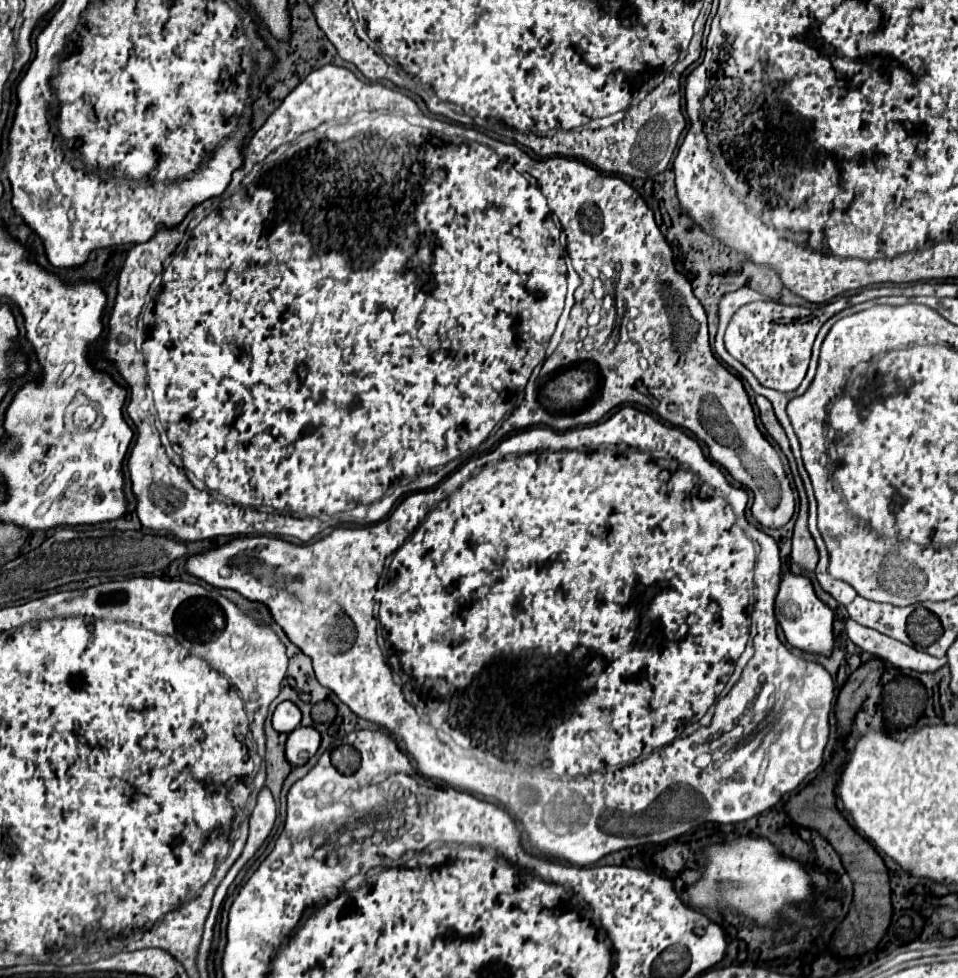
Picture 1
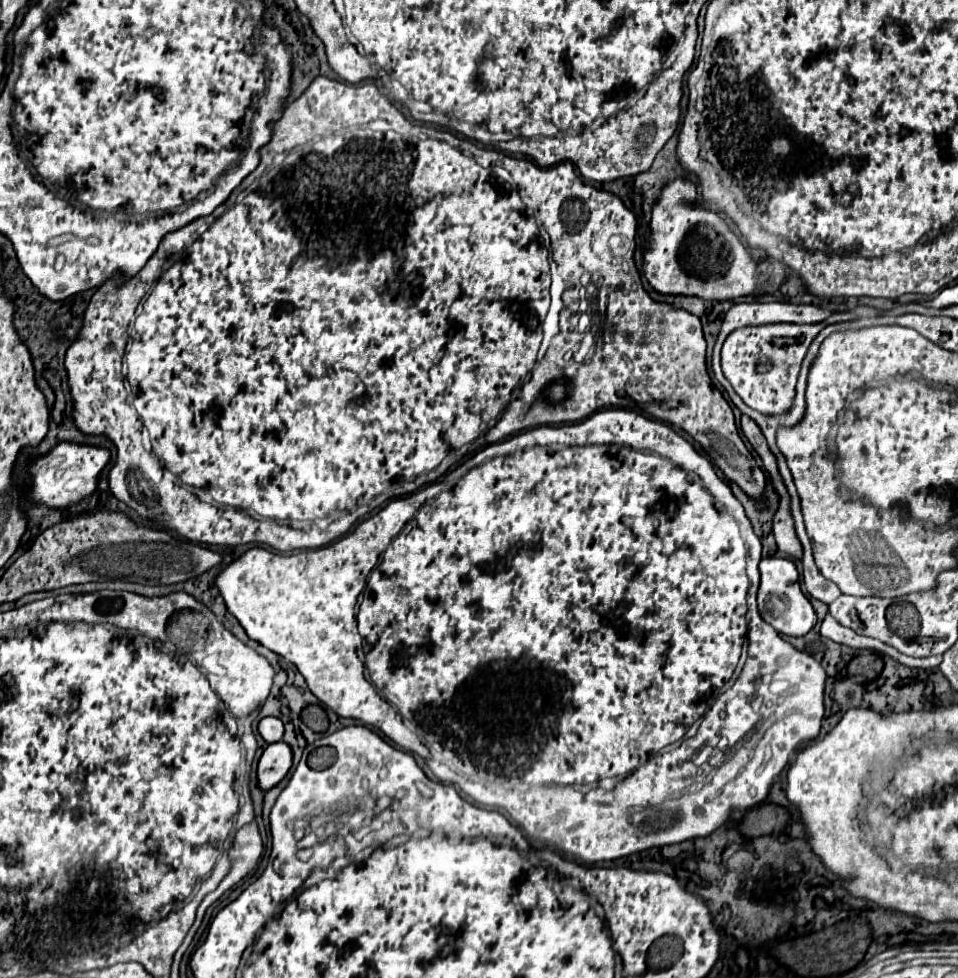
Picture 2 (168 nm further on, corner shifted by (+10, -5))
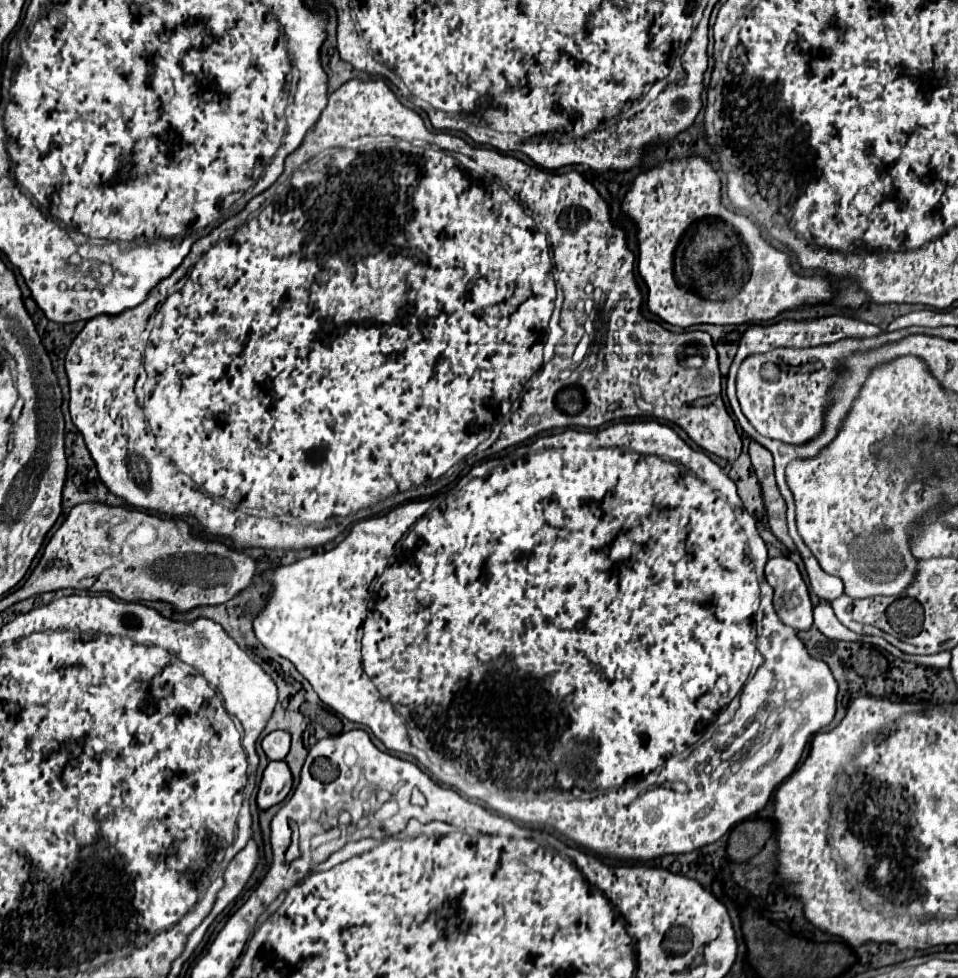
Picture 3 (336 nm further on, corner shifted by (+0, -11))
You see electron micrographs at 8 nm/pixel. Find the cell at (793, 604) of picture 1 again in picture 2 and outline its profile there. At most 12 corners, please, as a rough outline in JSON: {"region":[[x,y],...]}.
{"region":[[786,557],[760,561],[758,609],[782,635],[818,617]]}

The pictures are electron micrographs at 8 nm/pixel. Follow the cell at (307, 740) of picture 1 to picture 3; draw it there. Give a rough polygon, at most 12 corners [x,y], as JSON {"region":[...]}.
{"region":[[286,761],[264,769],[256,803],[260,811],[282,803],[292,787]]}

